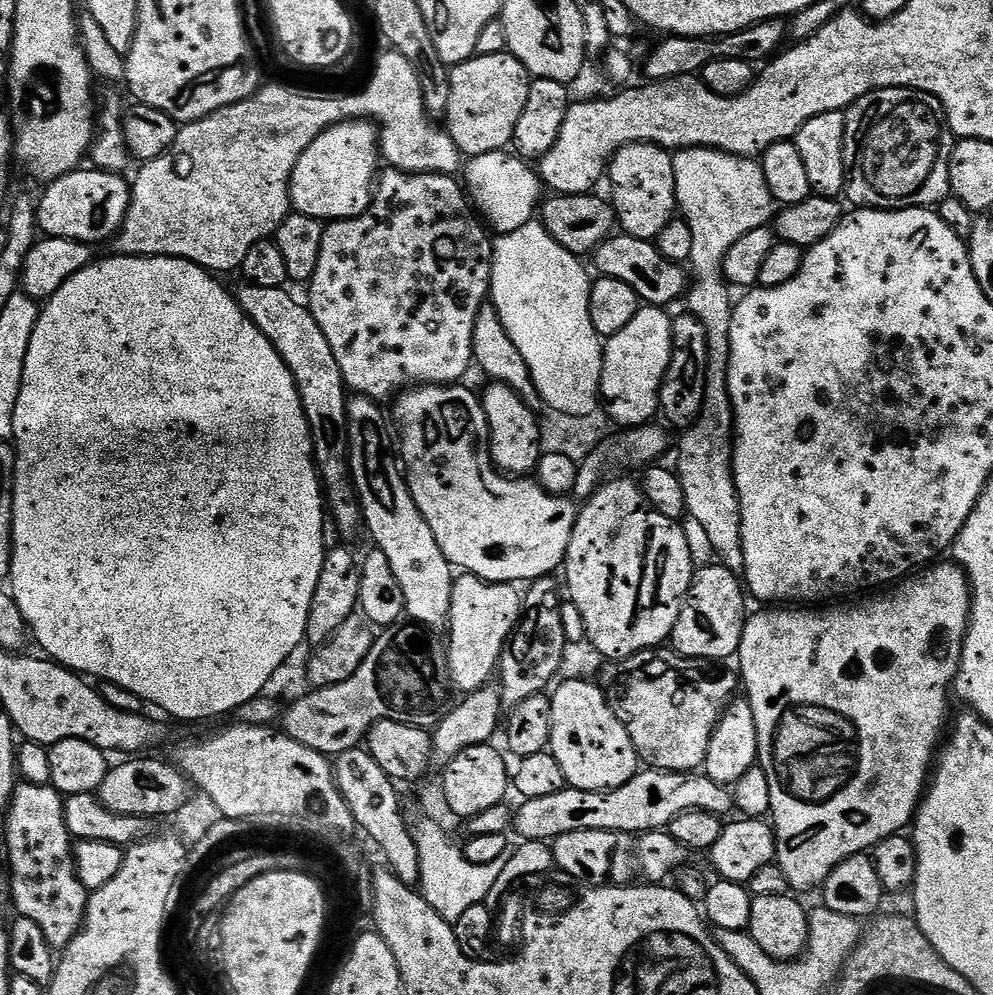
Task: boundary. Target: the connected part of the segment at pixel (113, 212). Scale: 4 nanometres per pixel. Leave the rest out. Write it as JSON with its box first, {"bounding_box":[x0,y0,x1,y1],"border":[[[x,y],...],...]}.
{"bounding_box":[36,170,132,246],"border":[[[77,170],[51,181],[36,205],[36,223],[48,238],[77,240],[95,246],[111,241],[124,226],[124,219],[132,201],[129,181],[123,175],[103,170]]]}

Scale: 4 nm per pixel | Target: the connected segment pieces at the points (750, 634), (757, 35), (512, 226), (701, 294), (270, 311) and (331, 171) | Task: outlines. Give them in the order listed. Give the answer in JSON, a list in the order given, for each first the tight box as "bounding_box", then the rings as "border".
[{"bounding_box":[738,562,972,893],"border":[[[955,562],[940,563],[933,563],[909,575],[879,594],[857,599],[860,600],[857,604],[840,602],[835,606],[821,607],[824,608],[821,612],[812,612],[816,610],[804,606],[772,606],[764,610],[768,612],[756,612],[753,616],[751,613],[744,621],[738,653],[739,675],[742,677],[742,688],[748,691],[745,693],[750,710],[754,710],[754,726],[758,726],[758,766],[766,774],[766,782],[770,782],[770,823],[776,833],[775,863],[780,865],[782,874],[786,874],[789,889],[797,893],[808,892],[811,888],[819,889],[846,858],[867,853],[880,841],[903,833],[913,823],[916,809],[924,799],[934,768],[934,753],[941,747],[946,732],[944,715],[948,712],[949,685],[955,681],[956,671],[960,669],[964,636],[968,633],[968,614],[972,606],[968,576],[963,568]]]},{"bounding_box":[644,20,786,82],"border":[[[766,20],[740,32],[716,38],[697,38],[695,36],[668,36],[648,56],[644,64],[647,79],[652,82],[661,80],[677,80],[683,76],[703,73],[704,67],[710,62],[722,58],[734,58],[736,61],[746,61],[758,64],[758,61],[771,59],[780,49],[779,46],[786,38],[785,23],[779,20]]]},{"bounding_box":[464,151,544,235],"border":[[[509,151],[502,152],[491,152],[490,154],[478,155],[475,157],[471,157],[464,168],[464,175],[466,174],[466,178],[464,177],[464,182],[469,192],[469,195],[472,197],[473,205],[475,209],[479,212],[479,215],[485,220],[485,223],[497,234],[504,235],[506,233],[513,233],[514,230],[518,230],[519,227],[524,226],[533,221],[533,216],[535,210],[539,209],[541,205],[543,196],[544,196],[544,187],[543,181],[539,177],[539,173],[532,167],[532,169],[527,165],[529,164],[525,159],[522,159],[519,155],[510,153]]]},{"bounding_box":[673,148,774,573],"border":[[[681,148],[673,155],[674,182],[676,183],[676,206],[679,215],[690,226],[690,234],[694,234],[694,243],[690,249],[690,272],[694,283],[687,289],[687,315],[694,317],[706,330],[708,343],[708,373],[706,374],[706,394],[702,402],[700,417],[692,423],[692,427],[683,433],[680,440],[680,461],[674,464],[682,482],[682,490],[686,494],[687,515],[697,521],[706,530],[713,554],[719,563],[731,572],[743,573],[744,555],[742,554],[742,518],[740,517],[740,499],[736,493],[736,483],[732,477],[732,403],[728,393],[728,359],[730,358],[730,322],[734,307],[734,296],[731,296],[729,285],[724,278],[724,260],[728,256],[730,246],[738,242],[738,238],[750,234],[750,230],[765,227],[773,219],[774,201],[770,194],[770,186],[766,186],[766,174],[755,159],[747,156],[732,156],[729,152],[720,152],[716,148]]]},{"bounding_box":[238,283,362,537],"border":[[[245,283],[243,287],[244,289],[238,292],[240,309],[252,319],[254,326],[258,326],[262,334],[266,334],[274,350],[278,350],[282,362],[286,362],[296,383],[308,419],[308,429],[312,435],[312,454],[331,519],[341,537],[352,536],[356,531],[361,531],[362,513],[348,467],[350,396],[346,391],[342,370],[338,370],[338,358],[334,358],[334,350],[330,350],[330,342],[326,342],[326,334],[322,334],[322,326],[314,322],[307,303],[300,301],[299,304],[288,293],[287,287],[271,288],[249,283]]]},{"bounding_box":[288,120,381,222],"border":[[[343,120],[332,128],[328,128],[310,142],[310,146],[298,158],[294,166],[292,181],[288,187],[288,199],[291,207],[297,212],[321,222],[333,220],[349,220],[368,211],[374,195],[374,181],[378,176],[376,163],[381,163],[380,137],[377,125],[366,120]]]}]

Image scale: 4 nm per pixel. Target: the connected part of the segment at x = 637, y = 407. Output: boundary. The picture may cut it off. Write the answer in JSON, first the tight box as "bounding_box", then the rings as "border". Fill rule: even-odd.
{"bounding_box":[600,306,672,429],"border":[[[642,306],[638,310],[638,314],[634,314],[634,318],[630,318],[630,323],[624,327],[623,330],[618,330],[618,334],[607,337],[604,346],[604,361],[602,362],[602,382],[600,383],[600,398],[602,401],[603,411],[608,411],[608,416],[616,424],[621,424],[621,429],[639,428],[643,425],[647,425],[654,417],[659,413],[660,410],[660,387],[662,382],[666,378],[668,373],[668,367],[670,366],[670,358],[672,357],[672,321],[671,315],[667,316],[665,309],[660,306]]]}

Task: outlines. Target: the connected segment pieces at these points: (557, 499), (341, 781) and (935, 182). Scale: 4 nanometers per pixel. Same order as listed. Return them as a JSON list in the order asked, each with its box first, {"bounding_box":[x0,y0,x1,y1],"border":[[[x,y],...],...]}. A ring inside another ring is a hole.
[{"bounding_box":[394,384,578,584],"border":[[[429,384],[427,386],[416,386],[411,390],[404,390],[399,393],[398,399],[395,401],[396,404],[396,416],[394,412],[394,420],[400,423],[400,432],[398,428],[398,452],[402,457],[402,468],[406,473],[406,479],[408,482],[408,489],[410,494],[414,498],[414,502],[418,506],[418,510],[422,514],[422,518],[426,518],[426,522],[430,526],[430,530],[434,530],[434,538],[438,538],[438,546],[442,546],[442,554],[446,554],[446,558],[452,563],[453,569],[459,570],[461,573],[467,574],[469,576],[477,576],[483,580],[490,581],[491,584],[512,584],[517,582],[516,580],[526,580],[525,582],[533,582],[538,579],[542,579],[544,576],[552,576],[553,573],[557,571],[564,563],[564,555],[568,553],[568,547],[570,546],[570,538],[572,537],[572,531],[576,525],[576,517],[578,515],[578,508],[575,503],[568,496],[552,496],[549,492],[544,490],[544,487],[537,483],[535,479],[532,478],[509,478],[507,475],[501,474],[494,467],[492,462],[492,457],[490,455],[490,441],[488,438],[488,419],[484,413],[484,406],[479,395],[476,396],[468,388],[460,388],[464,386],[449,386],[447,384]]]},{"bounding_box":[334,746,419,885],"border":[[[357,746],[335,757],[334,775],[340,799],[350,810],[356,828],[365,828],[371,837],[382,846],[387,867],[404,884],[419,885],[418,847],[411,837],[411,830],[405,820],[405,809],[400,808],[400,796],[396,793],[397,781],[391,780],[374,762],[367,747]]]},{"bounding_box":[844,88,954,208],"border":[[[878,88],[868,92],[847,109],[846,138],[844,139],[844,167],[846,169],[846,197],[856,208],[932,208],[949,199],[950,154],[954,137],[946,126],[944,107],[936,96],[916,88]]]}]

